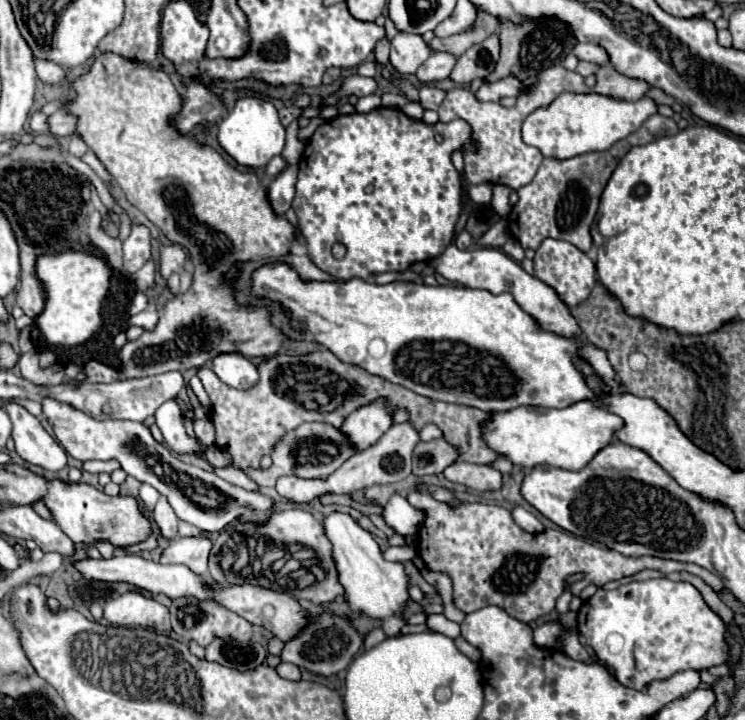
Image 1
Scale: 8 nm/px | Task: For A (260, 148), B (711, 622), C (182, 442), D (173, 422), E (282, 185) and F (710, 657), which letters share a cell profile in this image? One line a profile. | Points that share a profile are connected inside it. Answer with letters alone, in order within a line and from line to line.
A
B F
C D
E

